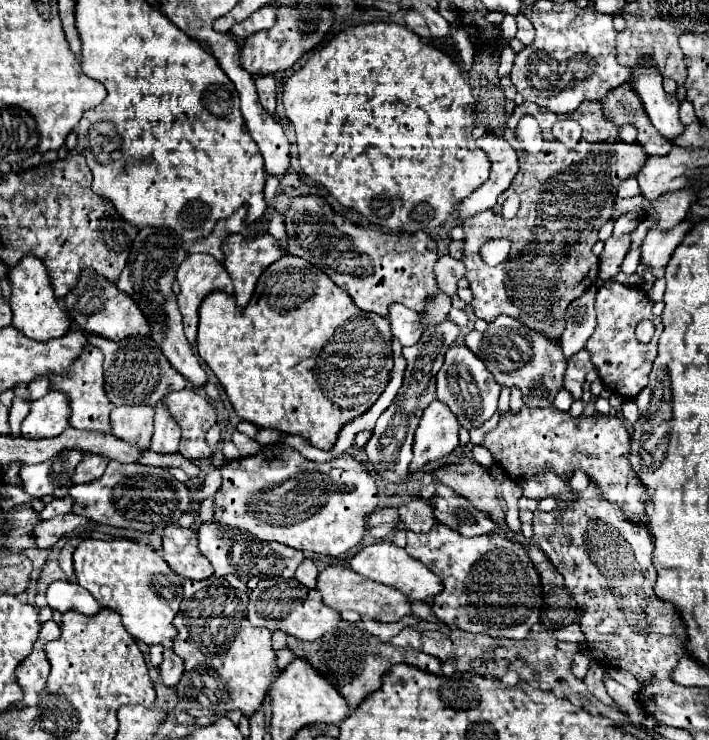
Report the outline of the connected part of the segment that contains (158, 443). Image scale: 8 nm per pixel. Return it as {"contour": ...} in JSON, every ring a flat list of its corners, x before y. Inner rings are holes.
{"contour":[[164,397,154,405,154,409,156,409,156,417,154,417,154,435,150,449,156,453,178,453,180,425,172,421,172,415,164,405]]}

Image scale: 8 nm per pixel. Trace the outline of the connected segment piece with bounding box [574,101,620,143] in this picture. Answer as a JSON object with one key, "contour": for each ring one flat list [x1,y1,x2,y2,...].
{"contour":[[584,101,574,115,582,115,584,141,618,141,618,127,612,125,602,113,602,105,598,101]]}

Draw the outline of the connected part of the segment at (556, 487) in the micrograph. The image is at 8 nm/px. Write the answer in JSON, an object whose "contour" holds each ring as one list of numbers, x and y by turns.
{"contour":[[524,405,518,413,508,409,506,415,500,417,498,427,484,435,482,445,492,453,502,473,522,487,524,497,528,499,540,501,542,497,554,495,558,497,556,509,568,509,576,503,578,491,572,489,566,473,584,471,596,493,618,505,630,521,642,525,648,521,644,513,648,487,640,481,640,477,636,477,636,473,632,473,632,465,628,465,632,435,620,417,604,413,572,417,570,411,560,411,556,407,528,409]]}

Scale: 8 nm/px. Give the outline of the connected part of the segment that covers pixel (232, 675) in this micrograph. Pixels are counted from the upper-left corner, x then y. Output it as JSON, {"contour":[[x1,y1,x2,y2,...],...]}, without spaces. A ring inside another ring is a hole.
{"contour":[[208,577,204,581,186,581,184,599,180,603,180,613,174,619,174,627,178,629,178,635,174,639,174,651,184,661,184,677,178,683,178,697,182,699,184,711,192,717,208,717,212,713,224,713,228,709,240,709,246,717,250,717,260,703,264,701,266,691,274,683,274,679,280,675,280,669,276,667,276,653,272,649,272,631,264,627,252,627,246,617,246,605,248,595,244,591,238,591,234,587,228,587,226,577]]}

